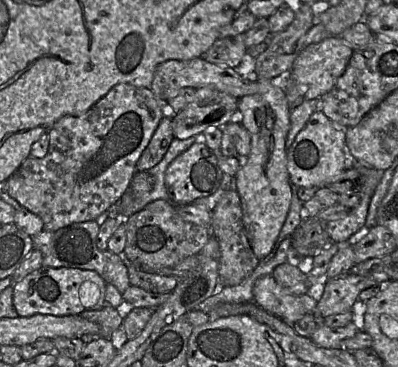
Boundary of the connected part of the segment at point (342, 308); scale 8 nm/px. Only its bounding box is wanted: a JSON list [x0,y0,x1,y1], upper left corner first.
[315,274,379,321]

